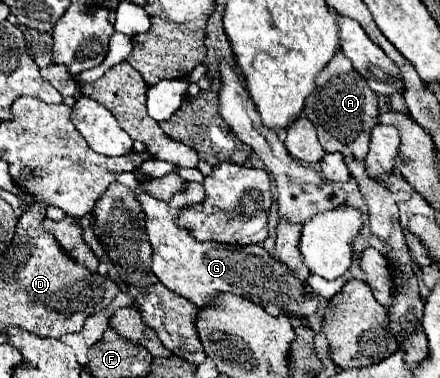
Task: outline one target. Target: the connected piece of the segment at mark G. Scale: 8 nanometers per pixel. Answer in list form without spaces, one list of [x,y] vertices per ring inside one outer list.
[[[124,171],[116,177],[118,183],[128,185],[136,195],[146,221],[146,233],[152,245],[152,267],[154,275],[160,279],[164,287],[170,291],[190,299],[196,307],[202,307],[210,301],[210,297],[218,291],[230,291],[242,295],[258,305],[262,305],[270,315],[290,315],[290,317],[306,317],[316,311],[316,299],[310,293],[302,293],[304,285],[294,279],[276,259],[272,259],[262,245],[222,245],[222,243],[200,243],[186,229],[174,223],[174,215],[178,207],[186,203],[198,203],[204,199],[202,183],[186,183],[180,191],[172,195],[170,201],[162,201],[152,197],[142,189],[142,181],[134,171]]]

